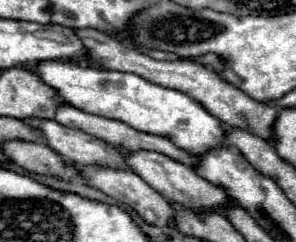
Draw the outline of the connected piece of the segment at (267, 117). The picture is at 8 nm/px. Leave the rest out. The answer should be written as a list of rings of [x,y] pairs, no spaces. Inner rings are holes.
[[[77,30],[79,38],[83,40],[85,48],[89,50],[89,60],[93,64],[97,64],[99,68],[111,68],[117,72],[133,72],[141,78],[145,78],[151,84],[159,84],[163,88],[173,88],[179,92],[189,94],[193,100],[197,100],[199,104],[203,104],[215,118],[219,118],[223,124],[229,124],[231,128],[243,128],[263,140],[271,140],[273,138],[273,124],[279,116],[279,110],[275,106],[257,102],[253,98],[249,98],[243,90],[235,88],[233,84],[225,82],[217,72],[213,72],[211,68],[203,68],[197,62],[191,60],[175,60],[175,62],[163,62],[163,60],[155,60],[147,54],[137,52],[133,46],[129,44],[121,44],[119,40],[99,32],[99,30]]]

